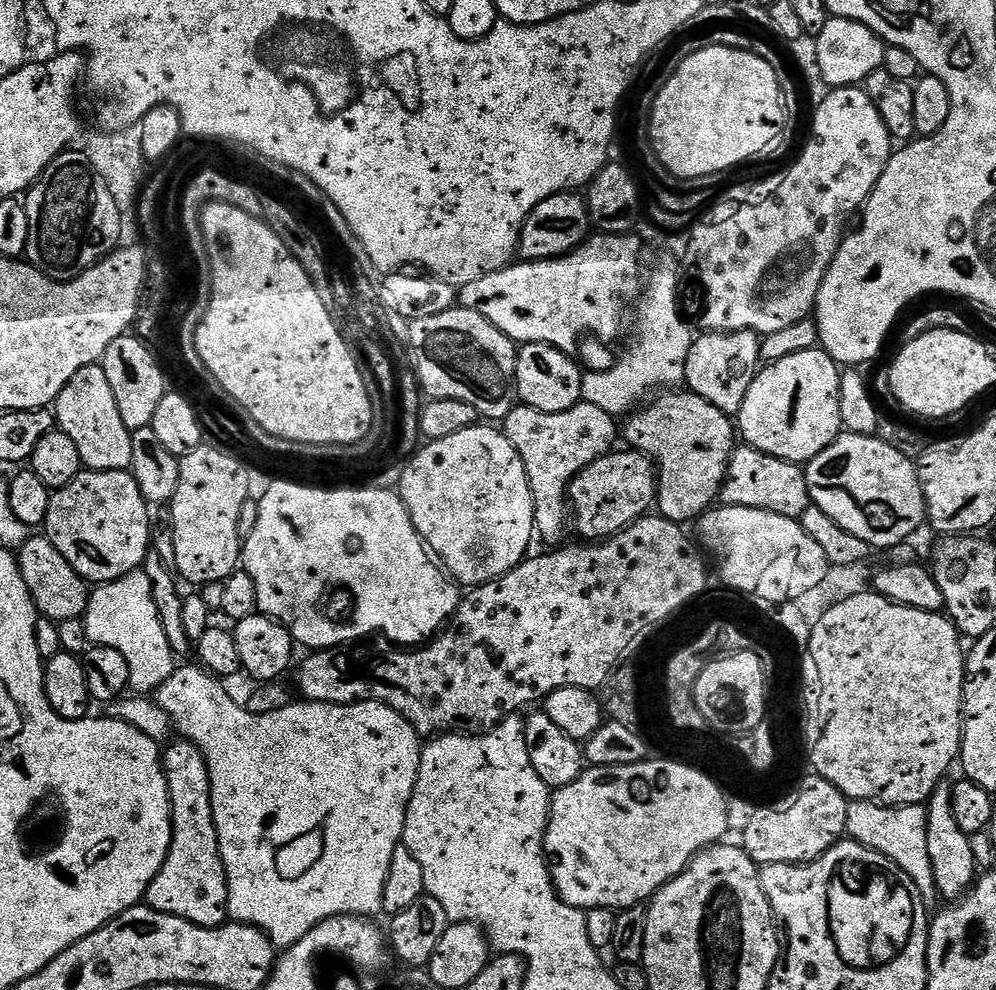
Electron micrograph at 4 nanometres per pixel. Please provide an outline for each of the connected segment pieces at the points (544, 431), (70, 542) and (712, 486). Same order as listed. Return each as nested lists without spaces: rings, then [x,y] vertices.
[[[583,402],[575,404],[570,410],[562,410],[558,414],[546,414],[533,408],[517,406],[503,420],[502,431],[504,437],[514,446],[514,450],[518,450],[518,454],[526,466],[526,478],[530,482],[530,490],[534,498],[534,518],[539,539],[541,536],[548,546],[559,545],[563,541],[560,539],[564,536],[564,527],[567,524],[569,527],[570,524],[568,488],[583,468],[613,451],[615,444],[612,443],[615,442],[616,436],[618,440],[617,417],[606,414],[606,410],[602,410],[599,406]]]
[[[82,470],[74,482],[52,492],[42,532],[85,582],[99,586],[135,572],[143,565],[150,551],[149,517],[150,505],[142,490],[138,490],[131,471]]]
[[[668,390],[656,398],[653,404],[645,403],[627,417],[628,425],[625,428],[623,425],[622,436],[623,439],[624,436],[628,439],[629,449],[643,452],[656,466],[658,483],[655,507],[659,515],[666,520],[672,516],[688,516],[691,521],[695,521],[720,500],[720,492],[728,476],[728,463],[731,462],[733,451],[738,444],[738,432],[730,417],[722,414],[718,406],[710,406],[706,398],[698,398],[698,394],[687,390]]]

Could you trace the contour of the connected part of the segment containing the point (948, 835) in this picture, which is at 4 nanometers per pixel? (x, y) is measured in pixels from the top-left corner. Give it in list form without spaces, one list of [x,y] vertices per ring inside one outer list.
[[[942,782],[938,785],[926,801],[926,807],[926,847],[930,850],[930,866],[934,866],[936,890],[943,899],[945,896],[945,901],[955,902],[967,896],[978,879],[972,837],[958,827],[958,821],[954,818],[951,783]]]

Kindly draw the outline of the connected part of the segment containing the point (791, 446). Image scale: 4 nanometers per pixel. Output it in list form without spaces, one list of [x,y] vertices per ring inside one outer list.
[[[819,346],[765,363],[740,407],[738,432],[743,443],[791,464],[807,465],[841,435],[841,375],[836,361]]]

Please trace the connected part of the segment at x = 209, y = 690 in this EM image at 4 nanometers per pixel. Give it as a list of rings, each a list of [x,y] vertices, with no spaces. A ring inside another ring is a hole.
[[[177,667],[176,671],[162,682],[154,699],[161,710],[172,721],[175,731],[183,739],[191,742],[204,755],[204,761],[210,774],[212,791],[212,809],[214,826],[218,834],[220,857],[228,879],[228,914],[235,923],[248,924],[268,937],[273,948],[283,950],[294,946],[314,926],[326,922],[326,918],[335,916],[363,916],[376,918],[384,912],[382,894],[386,890],[386,874],[390,874],[390,858],[394,850],[401,847],[406,826],[406,810],[414,794],[420,769],[420,749],[422,737],[415,726],[402,714],[390,706],[379,704],[376,700],[361,700],[355,704],[314,704],[311,702],[291,702],[282,709],[274,709],[264,714],[248,713],[246,708],[238,706],[224,691],[221,681],[203,667]]]

